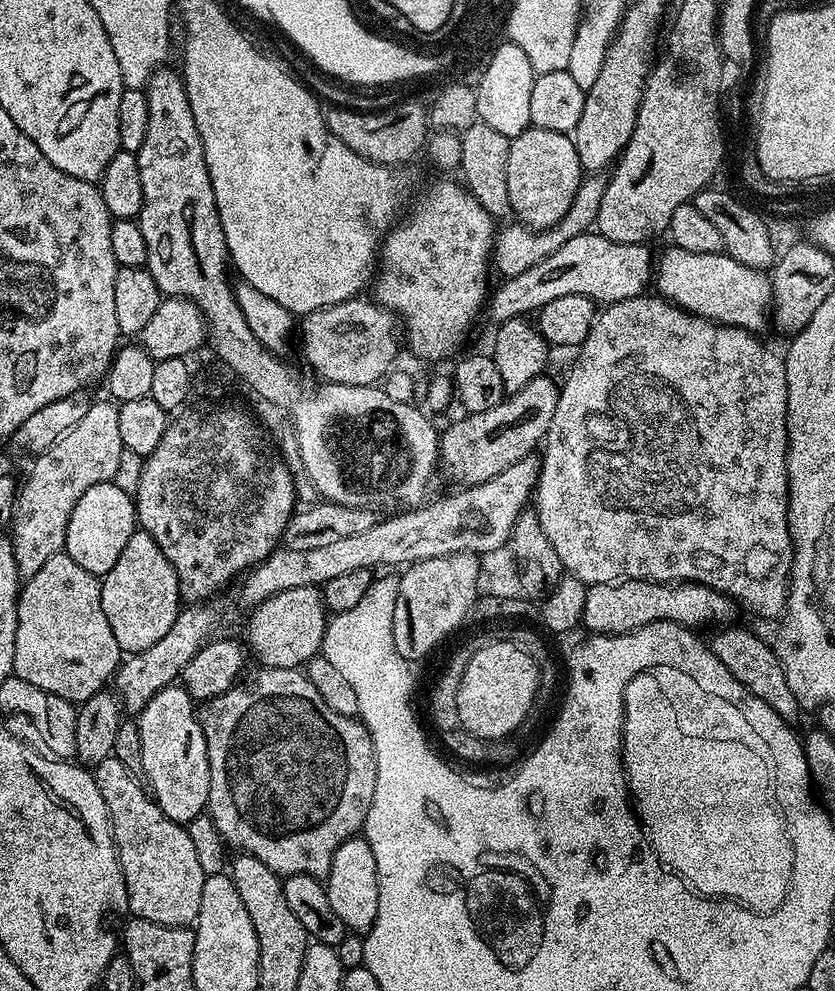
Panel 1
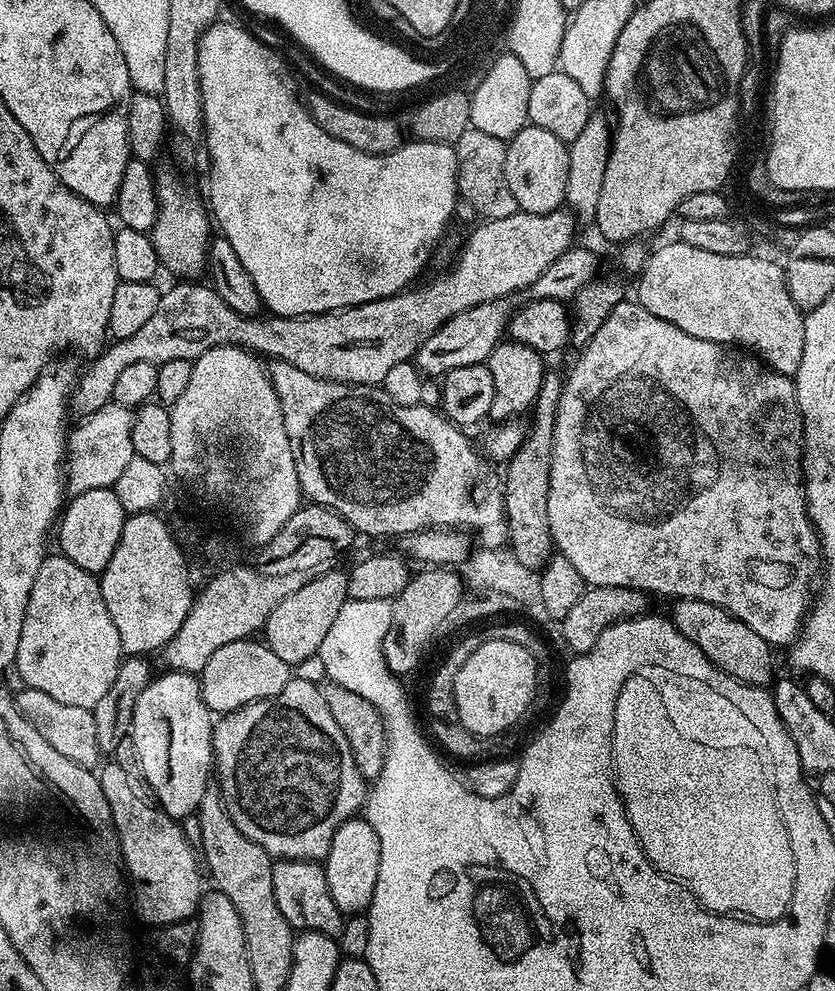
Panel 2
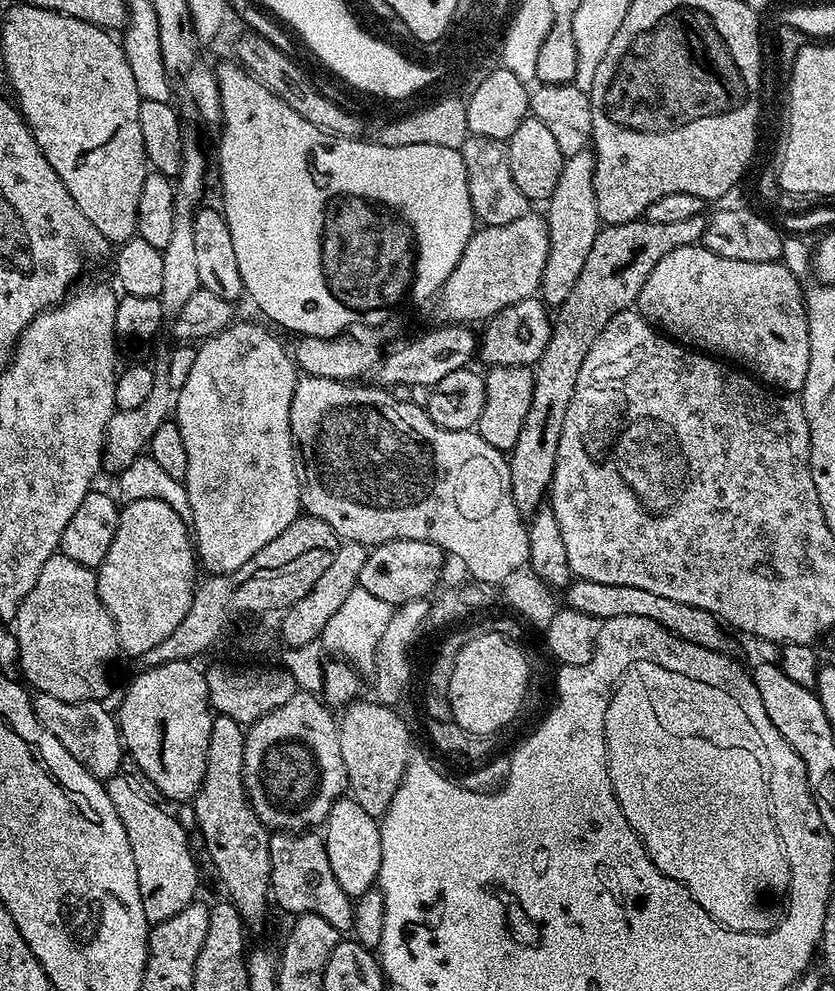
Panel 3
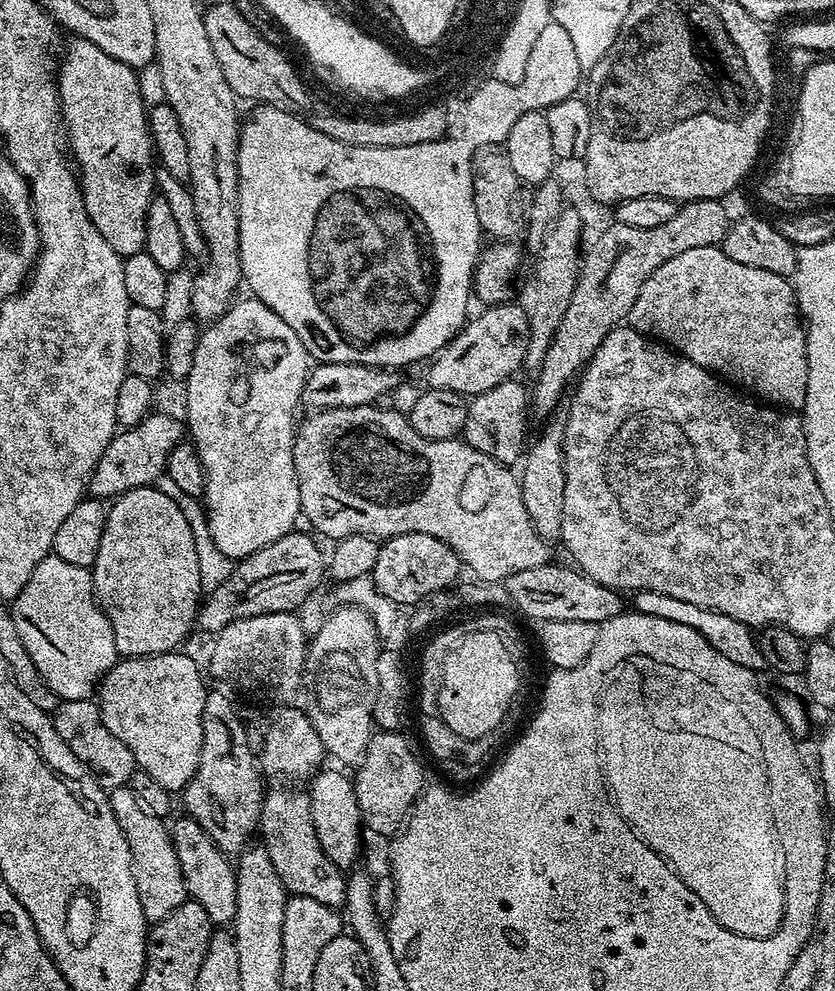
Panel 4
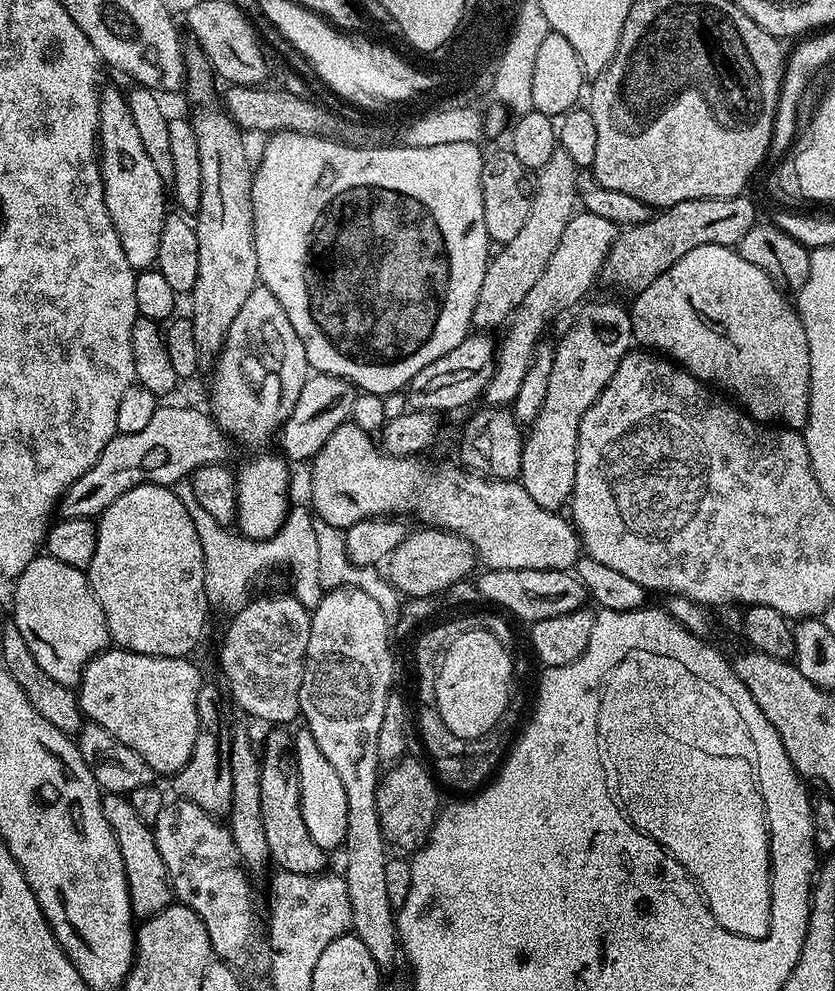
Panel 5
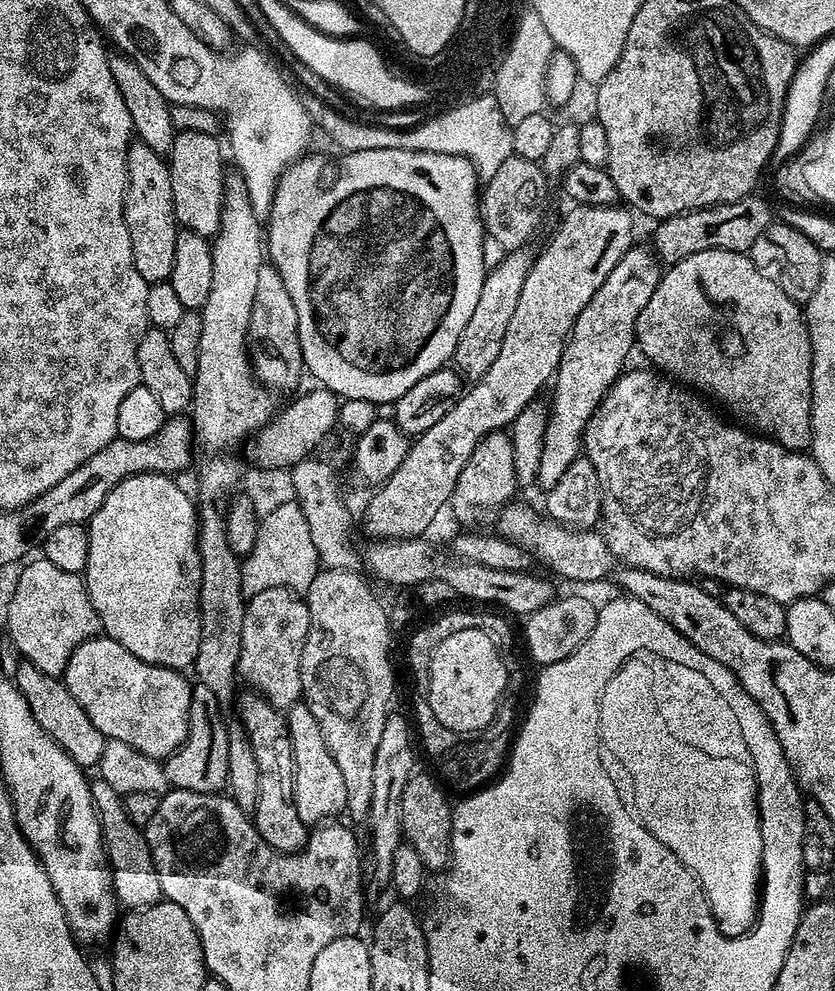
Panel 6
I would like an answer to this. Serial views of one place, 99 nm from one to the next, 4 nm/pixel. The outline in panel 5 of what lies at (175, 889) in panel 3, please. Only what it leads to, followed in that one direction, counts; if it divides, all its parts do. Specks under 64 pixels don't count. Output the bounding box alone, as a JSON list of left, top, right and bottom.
[102,794,173,921]

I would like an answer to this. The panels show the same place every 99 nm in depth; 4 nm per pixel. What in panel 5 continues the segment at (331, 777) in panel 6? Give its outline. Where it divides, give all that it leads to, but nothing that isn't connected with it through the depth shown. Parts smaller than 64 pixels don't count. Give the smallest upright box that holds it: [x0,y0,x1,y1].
[294,730,346,853]

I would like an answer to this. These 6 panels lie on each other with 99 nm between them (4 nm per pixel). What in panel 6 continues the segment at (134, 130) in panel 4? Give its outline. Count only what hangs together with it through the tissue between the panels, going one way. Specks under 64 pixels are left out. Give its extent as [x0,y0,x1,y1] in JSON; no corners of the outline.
[124,140,178,284]

